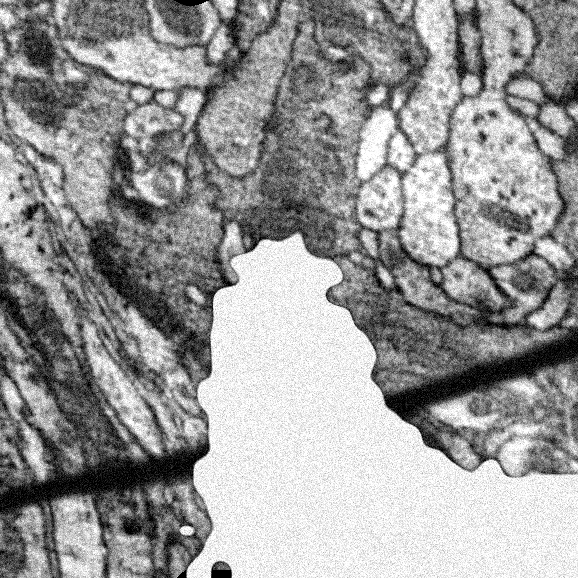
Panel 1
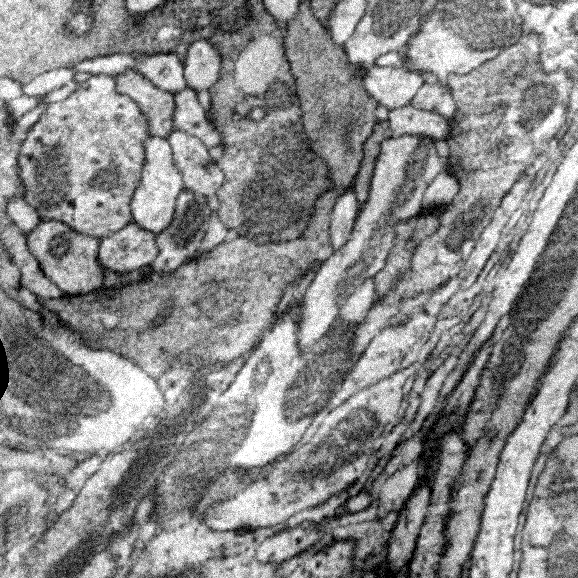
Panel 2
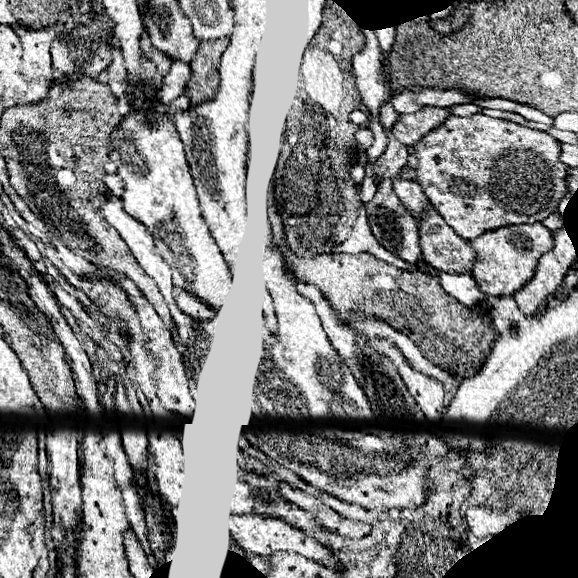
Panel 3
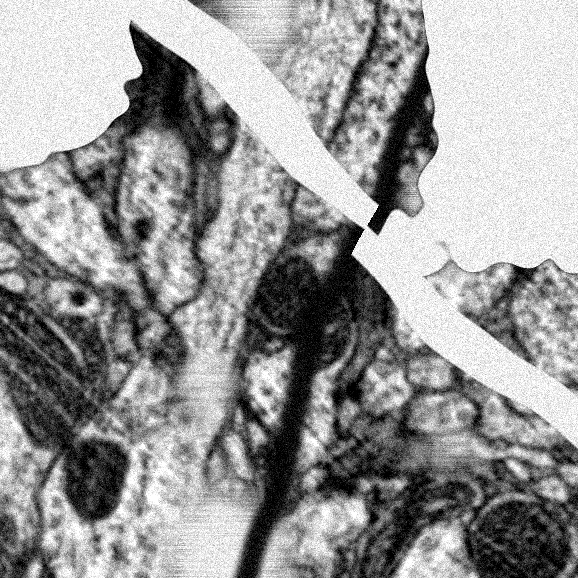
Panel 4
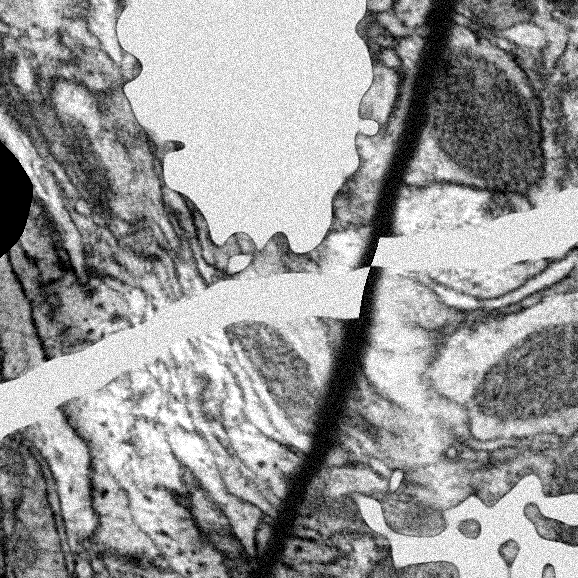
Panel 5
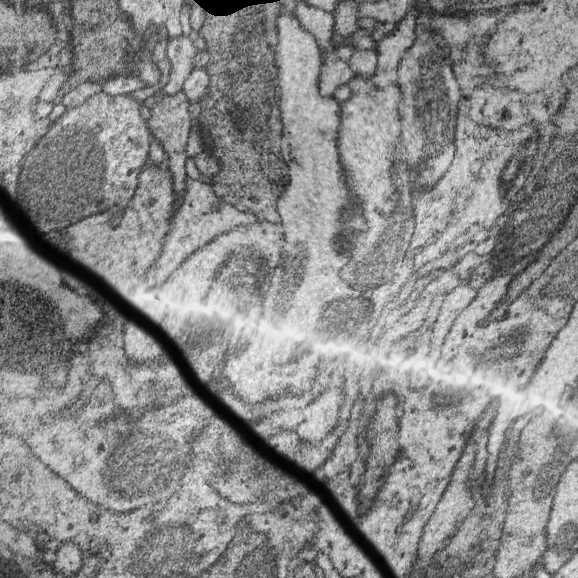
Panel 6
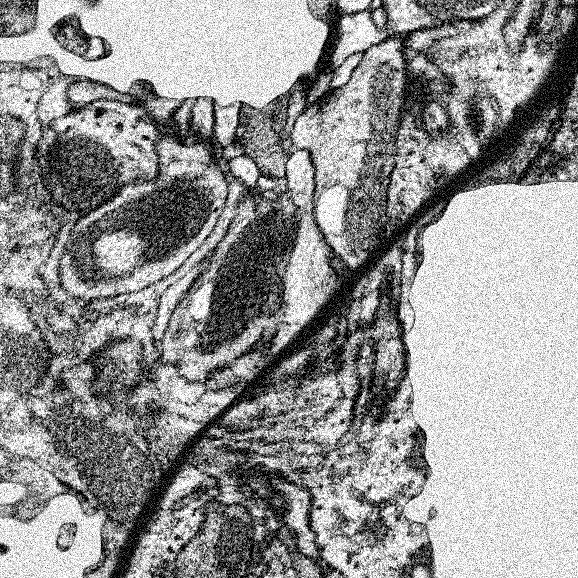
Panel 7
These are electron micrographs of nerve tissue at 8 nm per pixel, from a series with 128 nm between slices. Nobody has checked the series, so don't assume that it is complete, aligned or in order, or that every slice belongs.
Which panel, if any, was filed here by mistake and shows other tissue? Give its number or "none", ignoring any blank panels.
4

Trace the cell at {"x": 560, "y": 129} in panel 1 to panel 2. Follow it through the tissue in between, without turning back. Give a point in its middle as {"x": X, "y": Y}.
{"x": 44, "y": 84}

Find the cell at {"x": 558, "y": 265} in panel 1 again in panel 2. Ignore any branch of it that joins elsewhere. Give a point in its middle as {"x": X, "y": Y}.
{"x": 17, "y": 210}

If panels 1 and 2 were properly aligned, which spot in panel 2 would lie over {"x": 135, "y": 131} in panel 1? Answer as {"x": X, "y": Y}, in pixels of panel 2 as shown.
{"x": 445, "y": 123}

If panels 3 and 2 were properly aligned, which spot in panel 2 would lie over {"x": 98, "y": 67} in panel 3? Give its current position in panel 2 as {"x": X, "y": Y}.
{"x": 465, "y": 50}

